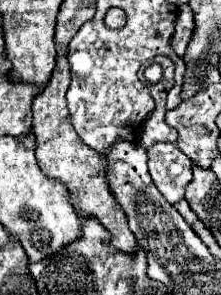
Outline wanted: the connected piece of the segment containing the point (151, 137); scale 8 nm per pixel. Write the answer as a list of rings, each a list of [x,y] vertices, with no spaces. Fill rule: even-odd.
[[[146,83],[148,85],[148,91],[150,95],[154,97],[156,101],[156,109],[150,113],[150,117],[146,119],[144,123],[144,133],[140,137],[140,145],[144,149],[152,147],[154,143],[160,143],[160,141],[170,141],[170,143],[176,143],[178,139],[178,133],[176,129],[172,129],[166,121],[164,121],[164,115],[166,115],[166,93],[156,93],[154,85]]]

